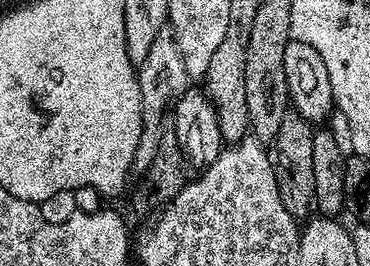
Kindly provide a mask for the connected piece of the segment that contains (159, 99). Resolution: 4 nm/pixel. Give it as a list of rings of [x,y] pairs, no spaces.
[[[160,34],[153,41],[153,46],[149,49],[149,54],[145,54],[145,62],[138,65],[137,75],[139,77],[139,89],[141,90],[141,110],[143,111],[143,129],[141,130],[141,142],[137,142],[137,154],[135,155],[135,163],[133,165],[136,173],[142,174],[149,166],[149,162],[153,162],[153,154],[157,154],[157,142],[161,140],[161,134],[165,127],[165,121],[168,119],[169,109],[174,105],[175,101],[180,100],[189,87],[189,77],[185,70],[185,62],[181,59],[181,52],[177,50],[177,42],[175,37],[170,34]]]

